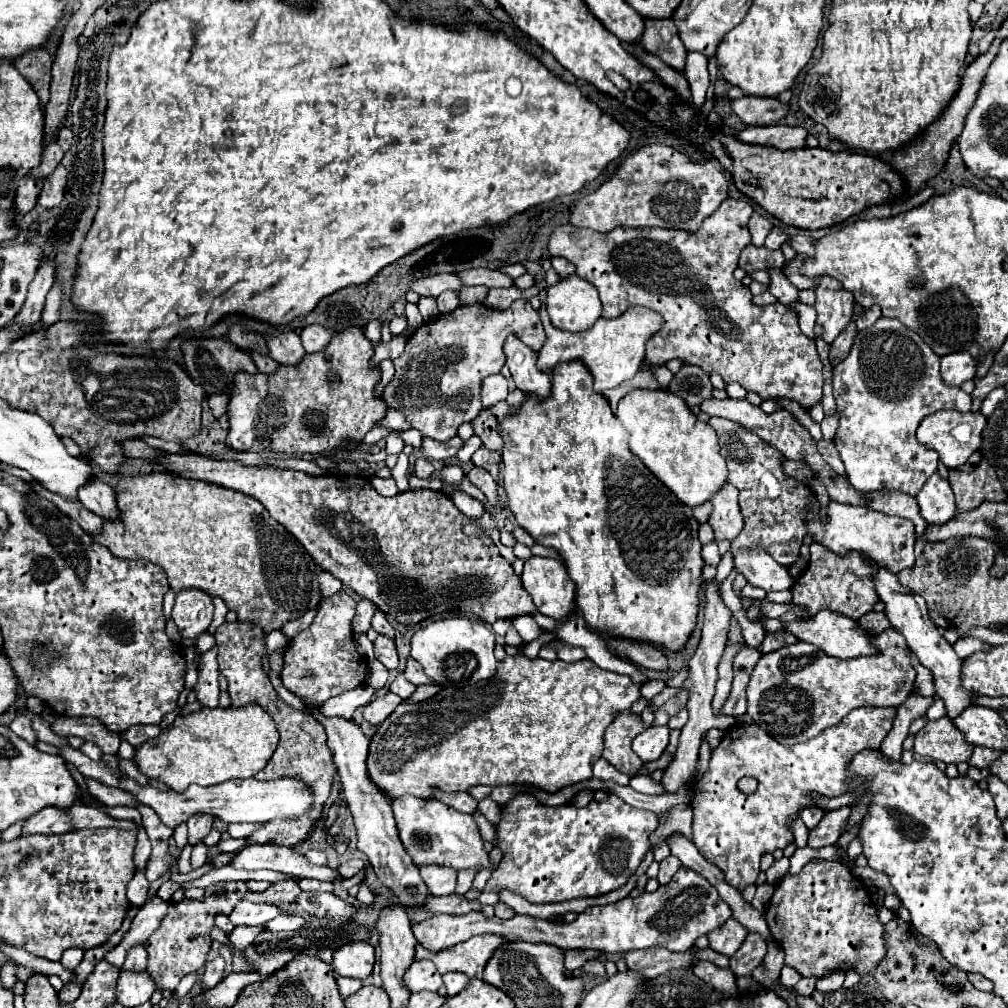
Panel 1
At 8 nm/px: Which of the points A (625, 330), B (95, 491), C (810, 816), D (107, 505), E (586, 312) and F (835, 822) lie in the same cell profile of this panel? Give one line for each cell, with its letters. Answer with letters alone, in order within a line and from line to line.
A
B D
C
E
F

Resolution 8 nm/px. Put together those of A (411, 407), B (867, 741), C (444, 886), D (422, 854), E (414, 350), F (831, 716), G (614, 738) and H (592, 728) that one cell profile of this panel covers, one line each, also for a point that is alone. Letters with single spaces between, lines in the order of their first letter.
A E
B
C
D
F
G
H

